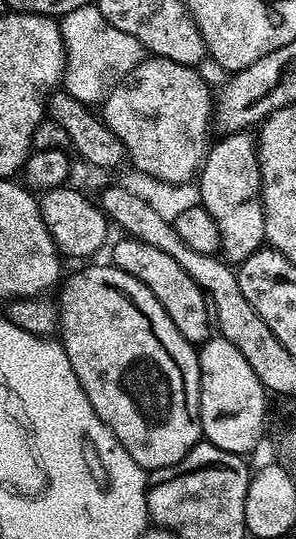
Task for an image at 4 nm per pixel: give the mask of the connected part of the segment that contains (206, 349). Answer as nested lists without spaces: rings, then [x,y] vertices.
[[[211,337],[206,343],[197,348],[198,364],[200,365],[200,417],[202,418],[202,433],[205,442],[216,445],[221,451],[233,455],[249,456],[249,451],[258,447],[262,434],[266,431],[266,391],[267,384],[260,381],[260,377],[248,365],[244,353],[232,345],[232,341],[221,337]]]

